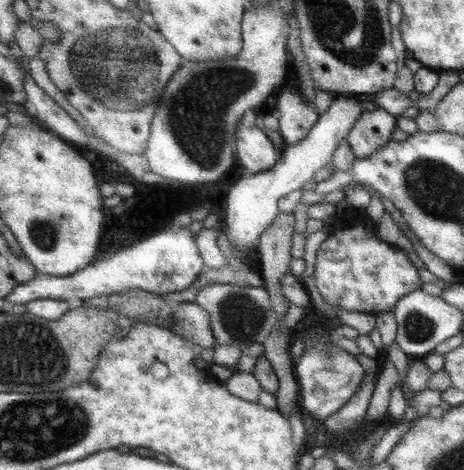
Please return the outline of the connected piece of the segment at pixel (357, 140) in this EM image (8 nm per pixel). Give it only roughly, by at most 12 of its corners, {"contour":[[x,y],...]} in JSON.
{"contour":[[362,113],[346,138],[354,156],[380,152],[398,116]]}

